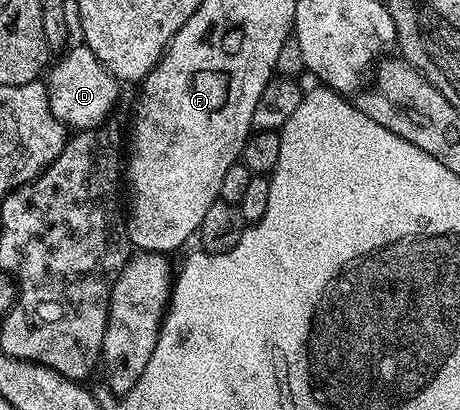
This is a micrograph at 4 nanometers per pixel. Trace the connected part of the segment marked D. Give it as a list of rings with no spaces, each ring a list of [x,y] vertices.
[[[86,44],[66,48],[60,56],[62,57],[58,59],[57,66],[48,70],[50,73],[47,86],[51,115],[73,131],[96,129],[117,105],[119,82]]]

